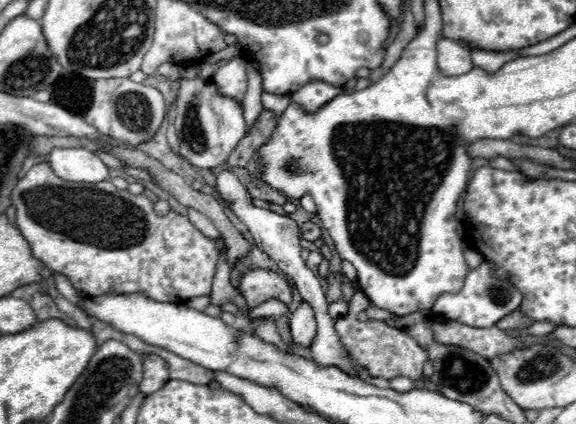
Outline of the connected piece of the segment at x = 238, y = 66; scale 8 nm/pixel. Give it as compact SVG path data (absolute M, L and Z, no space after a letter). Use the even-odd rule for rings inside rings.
M234 57L230 59L224 67L220 67L212 81L218 85L222 95L234 97L236 101L242 101L244 89L246 89L246 59L244 57Z

